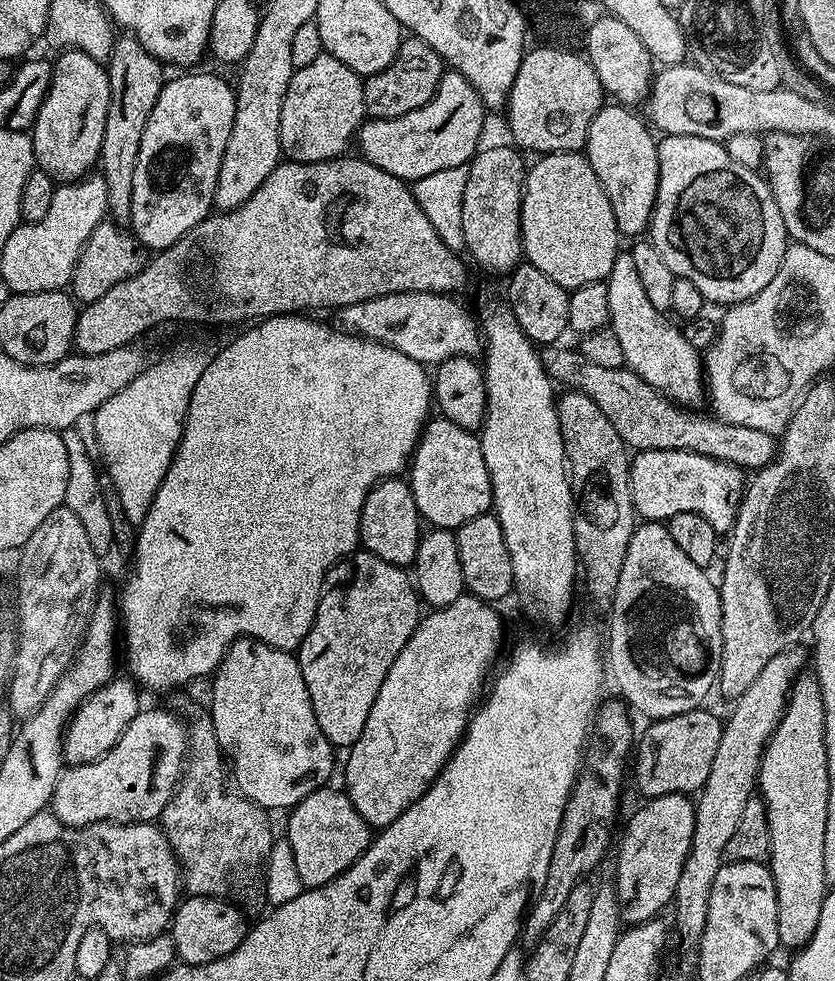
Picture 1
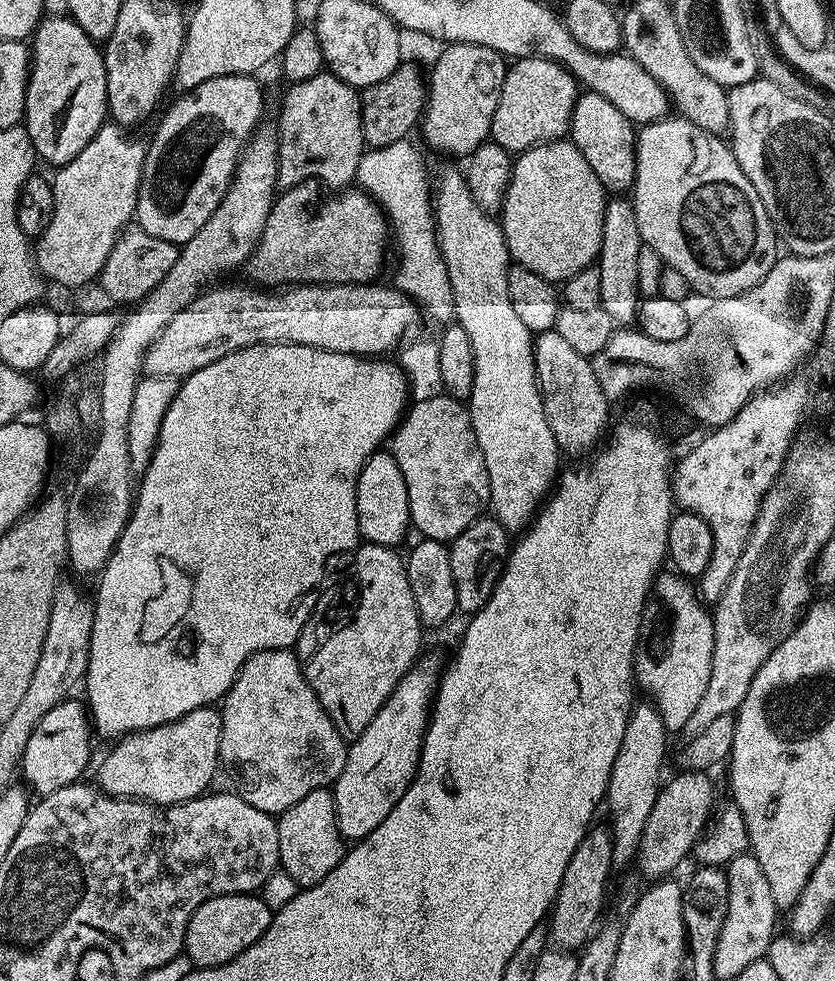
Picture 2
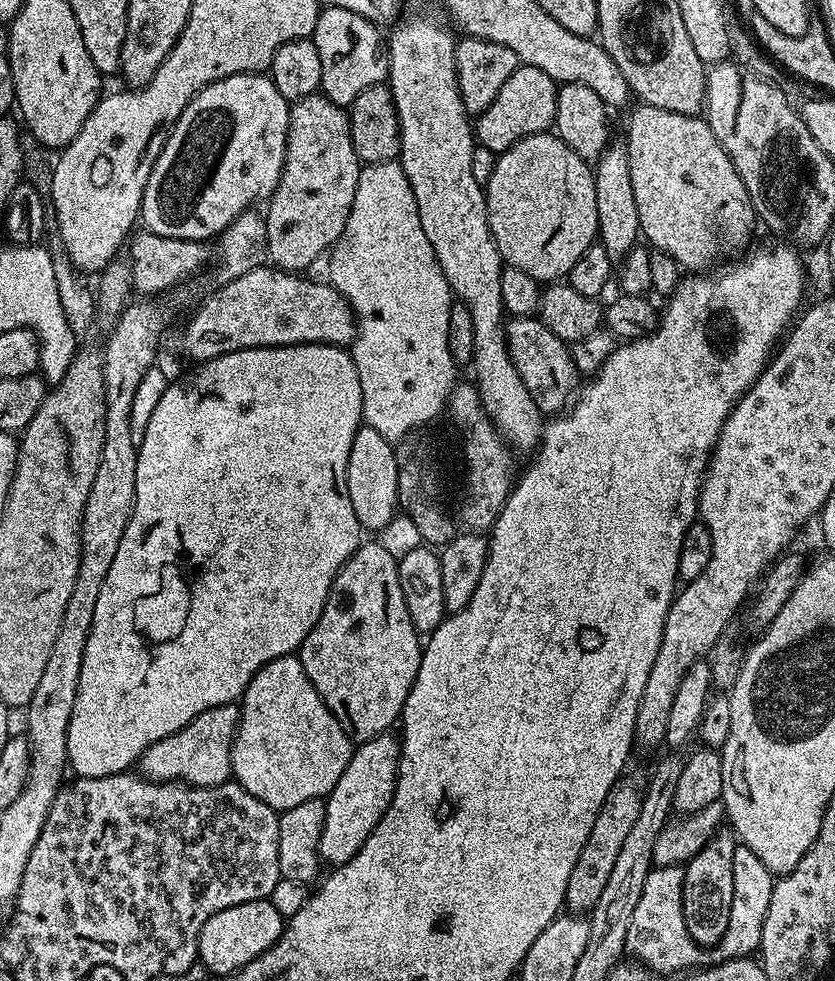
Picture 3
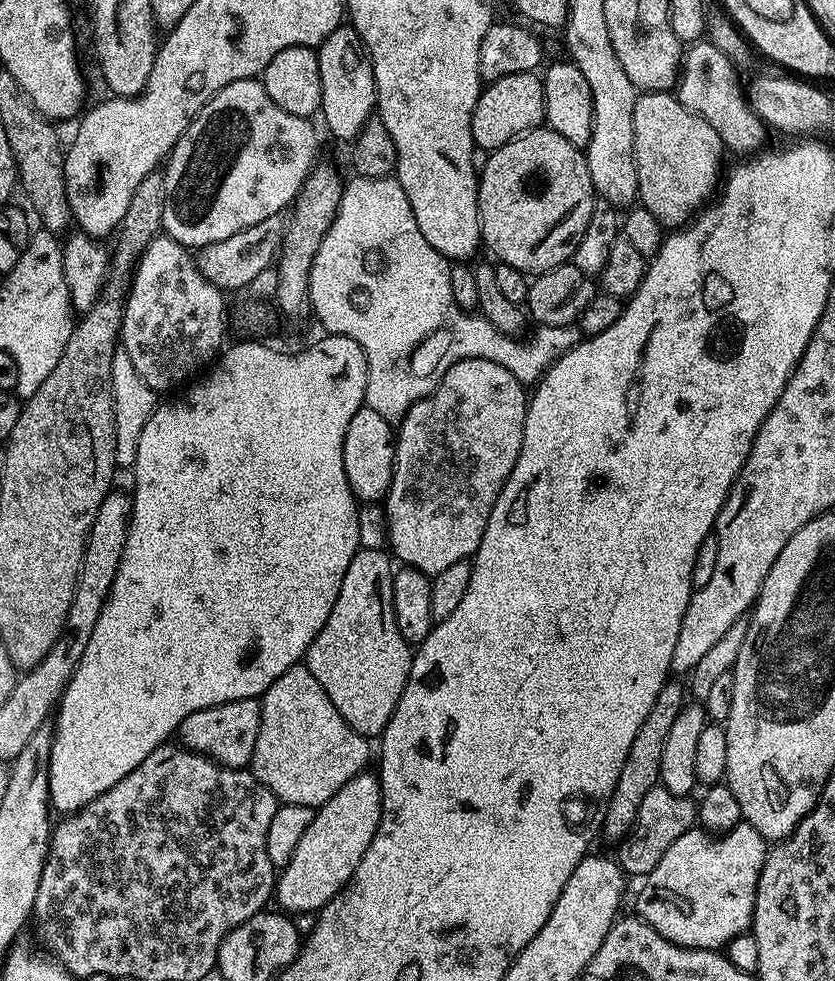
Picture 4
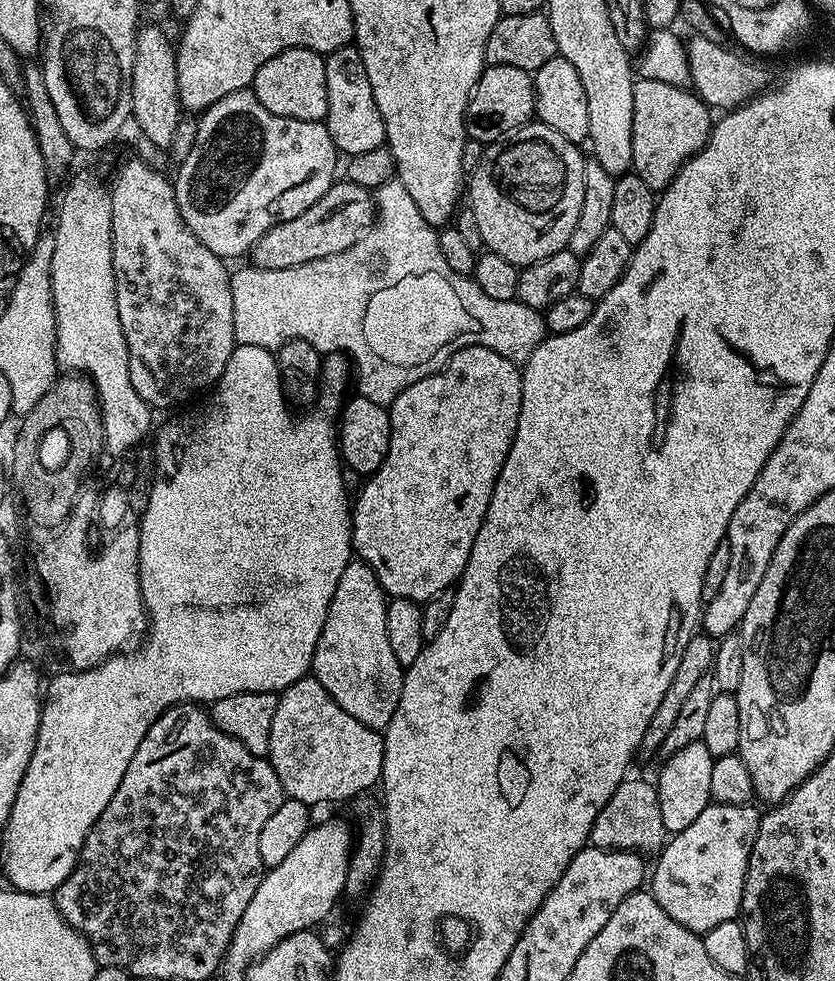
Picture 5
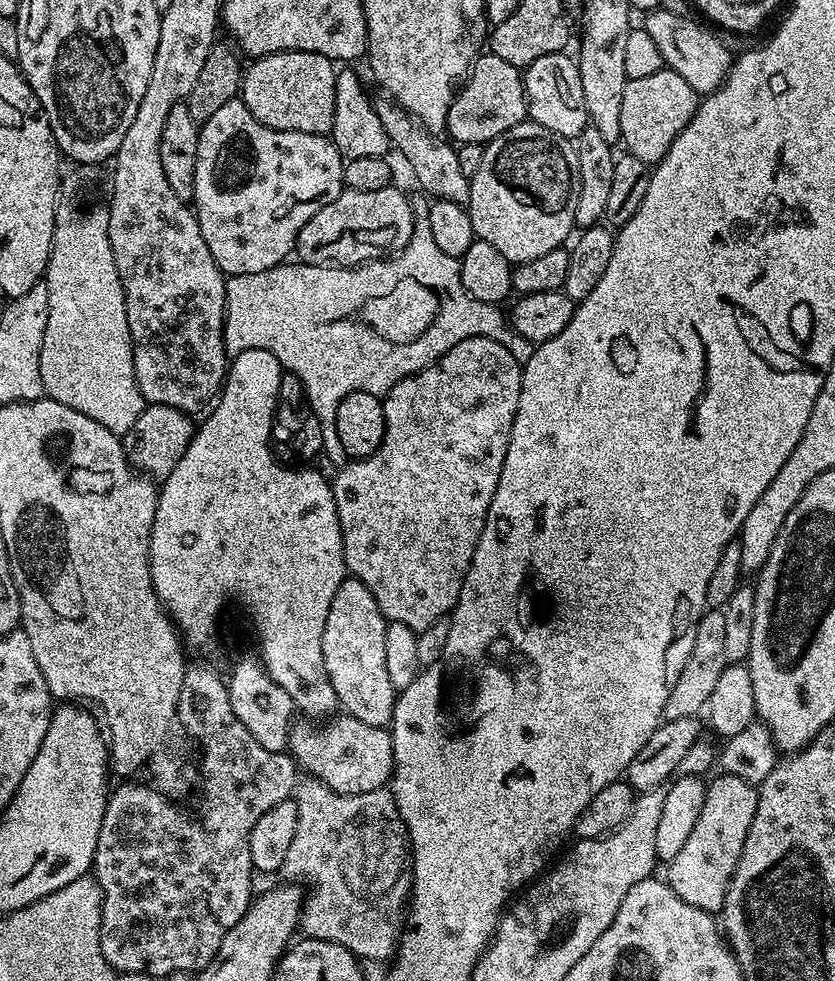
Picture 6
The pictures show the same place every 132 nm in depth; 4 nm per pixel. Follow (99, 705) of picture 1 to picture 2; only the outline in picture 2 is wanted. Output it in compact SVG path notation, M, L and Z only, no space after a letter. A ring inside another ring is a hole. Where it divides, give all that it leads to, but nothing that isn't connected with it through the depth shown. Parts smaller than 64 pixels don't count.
M63 699L60 704L43 714L34 726L20 758L19 771L22 773L22 780L24 776L23 783L30 786L37 797L49 796L62 790L67 784L77 783L92 760L94 729L90 723L90 713L81 701L79 704L72 699Z

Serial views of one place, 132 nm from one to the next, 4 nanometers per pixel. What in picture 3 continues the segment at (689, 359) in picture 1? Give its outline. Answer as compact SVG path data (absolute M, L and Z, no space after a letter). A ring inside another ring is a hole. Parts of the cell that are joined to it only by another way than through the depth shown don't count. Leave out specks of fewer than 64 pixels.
M613 139L608 149L594 164L596 197L598 198L598 242L606 250L609 261L619 262L631 248L637 247L640 236L638 205L634 202L634 186L630 183L628 146L623 139Z

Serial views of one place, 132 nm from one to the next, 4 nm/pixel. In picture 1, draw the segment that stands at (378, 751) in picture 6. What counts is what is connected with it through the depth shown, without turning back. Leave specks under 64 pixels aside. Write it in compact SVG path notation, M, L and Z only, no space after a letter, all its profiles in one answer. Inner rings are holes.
M242 636L228 647L222 662L217 666L212 683L212 708L210 715L216 741L230 761L230 776L240 787L239 795L265 809L291 810L315 788L323 788L332 776L334 745L318 730L314 706L302 678L300 661L292 652L283 652L251 636Z

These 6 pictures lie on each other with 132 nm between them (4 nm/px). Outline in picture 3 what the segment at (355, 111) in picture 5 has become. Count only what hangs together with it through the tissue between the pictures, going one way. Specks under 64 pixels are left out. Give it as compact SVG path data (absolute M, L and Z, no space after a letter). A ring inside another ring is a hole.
M325 7L320 13L310 39L318 46L322 58L322 78L319 91L328 100L341 106L350 106L362 90L385 83L388 75L388 57L382 51L381 29L371 24L354 10Z

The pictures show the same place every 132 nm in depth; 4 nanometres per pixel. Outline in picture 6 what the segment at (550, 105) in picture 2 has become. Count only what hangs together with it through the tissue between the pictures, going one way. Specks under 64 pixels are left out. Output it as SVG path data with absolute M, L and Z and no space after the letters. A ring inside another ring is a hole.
M488 50L472 61L462 87L452 100L446 132L457 145L487 145L488 141L506 134L506 130L525 123L527 115L523 71Z

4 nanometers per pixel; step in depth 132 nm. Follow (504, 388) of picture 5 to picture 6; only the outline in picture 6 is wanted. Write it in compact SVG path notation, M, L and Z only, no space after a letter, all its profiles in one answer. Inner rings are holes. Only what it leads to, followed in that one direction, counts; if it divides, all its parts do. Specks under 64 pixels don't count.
M466 338L466 342L458 342L458 346L450 346L442 358L438 358L421 372L402 378L383 397L384 402L384 437L382 446L372 456L364 460L352 460L335 473L331 481L334 502L338 510L338 522L342 530L342 546L344 547L344 567L355 579L364 583L366 590L374 594L374 602L378 602L378 610L382 610L385 621L402 622L402 626L410 626L419 634L434 622L445 619L456 607L458 594L462 590L462 582L466 578L466 570L470 570L470 562L474 558L474 550L478 546L478 538L482 534L484 519L488 513L490 502L494 498L494 490L498 486L498 478L502 474L502 462L506 462L506 450L510 446L510 430L514 426L514 414L518 410L518 398L522 386L521 361L506 350L498 342L490 338Z

